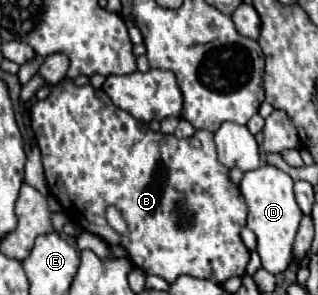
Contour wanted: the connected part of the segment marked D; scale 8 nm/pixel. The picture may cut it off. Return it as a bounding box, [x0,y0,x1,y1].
[241,165,301,275]

